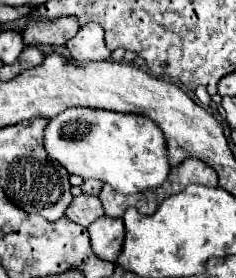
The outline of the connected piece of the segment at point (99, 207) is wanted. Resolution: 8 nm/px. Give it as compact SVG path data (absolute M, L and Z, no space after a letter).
M79 194L69 204L65 216L71 218L75 224L81 224L81 226L87 228L93 220L97 220L99 216L103 216L103 204L101 204L101 200L97 196Z

